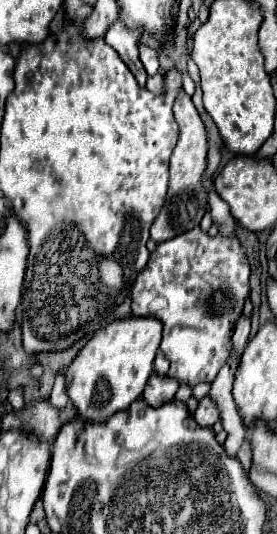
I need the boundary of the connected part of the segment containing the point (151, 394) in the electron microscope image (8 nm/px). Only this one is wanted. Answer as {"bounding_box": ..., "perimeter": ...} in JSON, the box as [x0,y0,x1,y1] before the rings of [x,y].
{"bounding_box":[142,374,180,406],"perimeter":[[[152,374],[148,384],[146,384],[146,390],[144,390],[142,398],[148,406],[162,406],[164,402],[174,400],[174,394],[176,394],[178,386],[180,384],[172,382],[172,378],[160,378],[158,374]]]}

